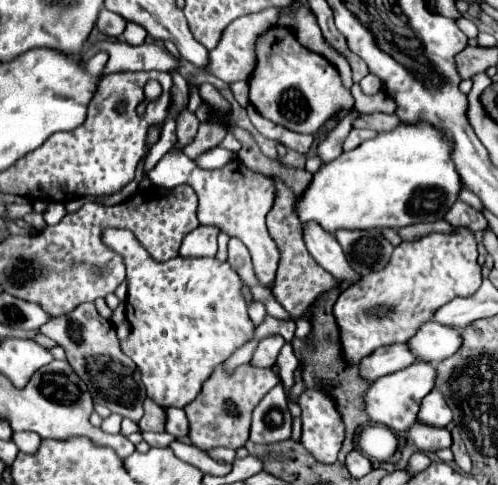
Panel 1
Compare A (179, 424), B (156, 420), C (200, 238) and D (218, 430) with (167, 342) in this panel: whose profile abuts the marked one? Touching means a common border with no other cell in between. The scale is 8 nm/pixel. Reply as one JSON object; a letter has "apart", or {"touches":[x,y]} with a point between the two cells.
{"A":{"touches":[174,407]},"B":{"touches":[156,403]},"C":{"touches":[196,257]},"D":{"touches":[202,383]}}

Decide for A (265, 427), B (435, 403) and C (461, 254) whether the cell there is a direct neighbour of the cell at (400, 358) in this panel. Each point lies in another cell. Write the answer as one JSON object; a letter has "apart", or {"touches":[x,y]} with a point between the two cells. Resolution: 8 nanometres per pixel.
{"A":"apart","B":"apart","C":{"touches":[377,348]}}

